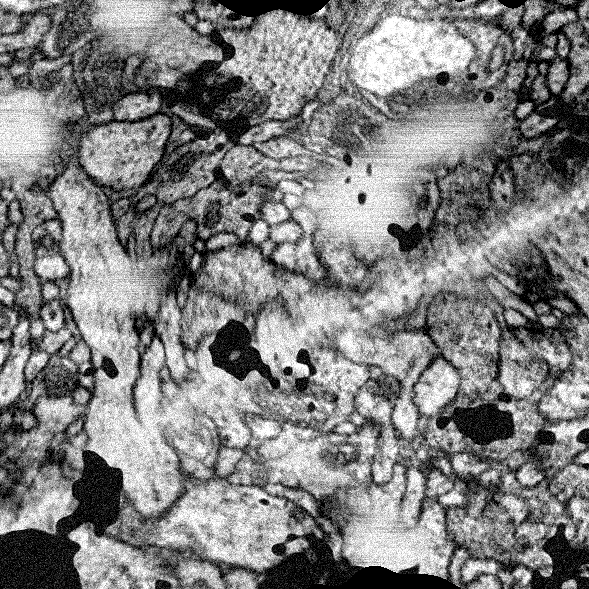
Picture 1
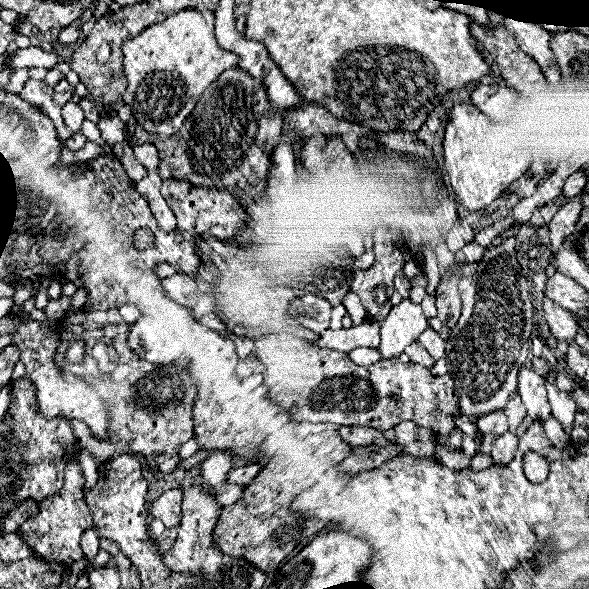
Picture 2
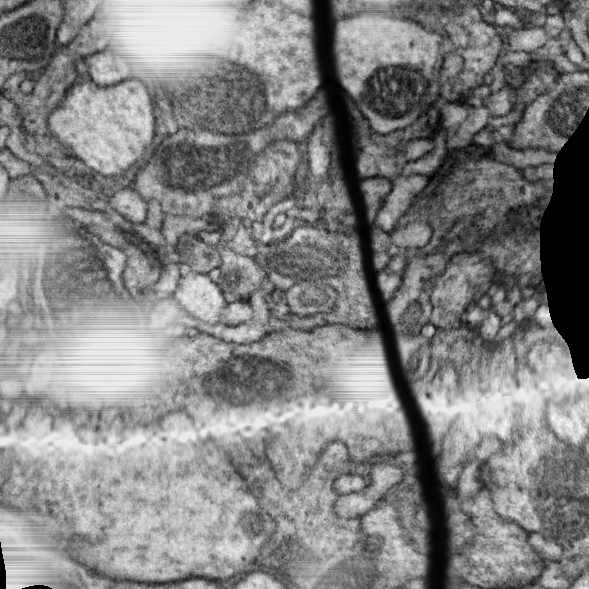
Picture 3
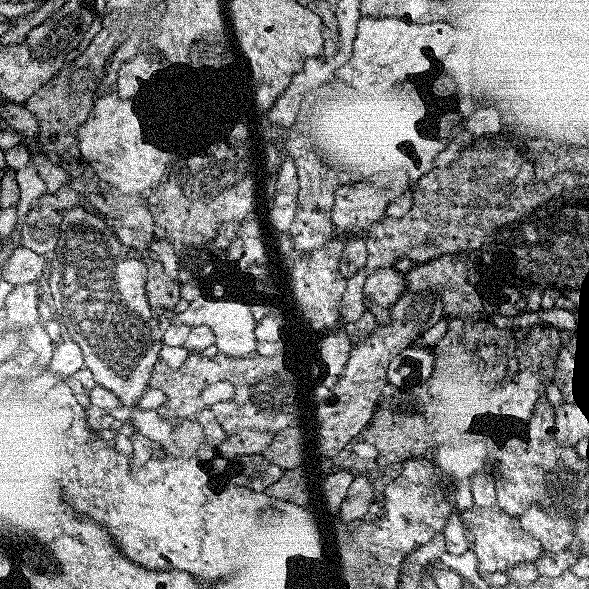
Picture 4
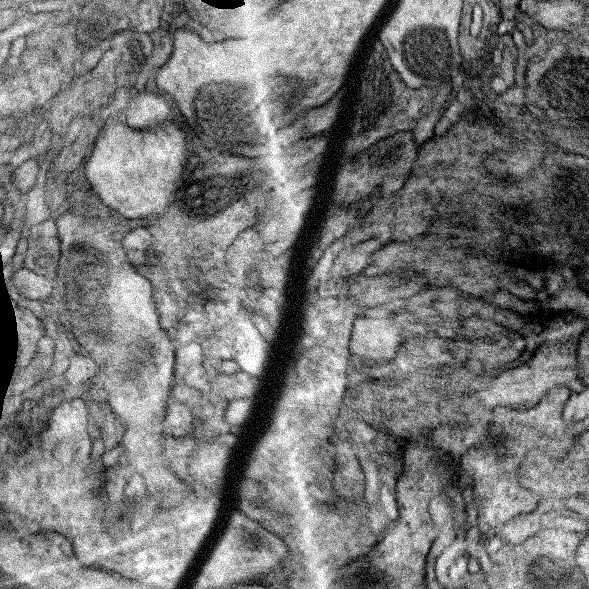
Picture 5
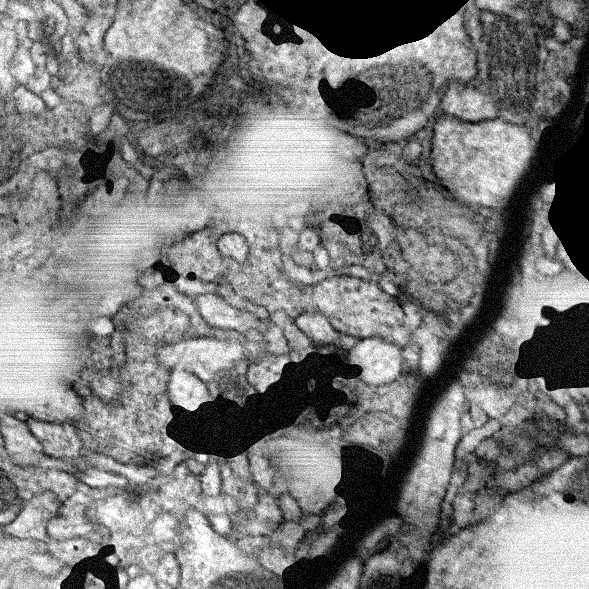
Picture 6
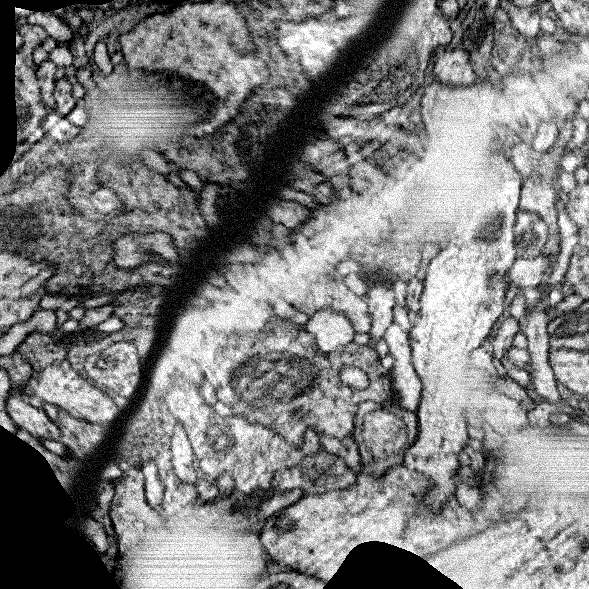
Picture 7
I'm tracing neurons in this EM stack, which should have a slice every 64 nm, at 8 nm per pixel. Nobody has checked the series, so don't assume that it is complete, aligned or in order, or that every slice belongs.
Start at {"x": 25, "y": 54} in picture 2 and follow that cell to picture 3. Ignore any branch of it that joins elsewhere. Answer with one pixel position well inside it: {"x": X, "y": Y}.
{"x": 527, "y": 41}

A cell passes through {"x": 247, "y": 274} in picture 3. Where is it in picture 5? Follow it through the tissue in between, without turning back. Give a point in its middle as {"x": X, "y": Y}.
{"x": 250, "y": 261}

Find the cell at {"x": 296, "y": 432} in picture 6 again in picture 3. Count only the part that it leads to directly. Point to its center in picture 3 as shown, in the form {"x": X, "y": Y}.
{"x": 211, "y": 378}

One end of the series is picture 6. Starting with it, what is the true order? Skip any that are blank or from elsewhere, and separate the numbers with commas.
6, 1, 7, 5, 4, 2, 3

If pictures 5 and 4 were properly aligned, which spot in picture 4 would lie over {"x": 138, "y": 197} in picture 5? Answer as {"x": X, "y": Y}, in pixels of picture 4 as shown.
{"x": 137, "y": 171}

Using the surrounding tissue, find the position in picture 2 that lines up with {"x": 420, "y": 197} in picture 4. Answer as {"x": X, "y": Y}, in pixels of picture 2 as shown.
{"x": 149, "y": 211}

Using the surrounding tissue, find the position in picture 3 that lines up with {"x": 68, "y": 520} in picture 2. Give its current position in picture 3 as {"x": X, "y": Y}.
{"x": 490, "y": 547}

